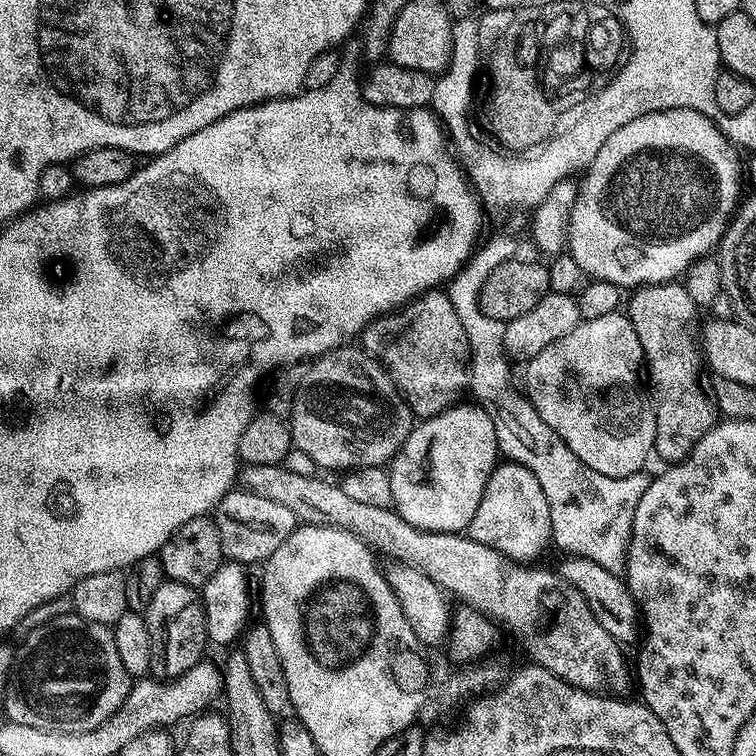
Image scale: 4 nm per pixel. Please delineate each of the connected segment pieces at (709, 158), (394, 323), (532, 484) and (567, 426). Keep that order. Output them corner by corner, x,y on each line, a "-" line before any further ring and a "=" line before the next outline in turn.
675,108
674,110
642,114
642,118
634,118
634,122
626,122
626,126
614,130
614,134
610,134
610,138
606,138
606,142
602,142
602,150
598,150
594,162
583,173
584,181
582,179
579,181
574,210
570,214
566,248
574,258
574,262
578,262
578,266
582,266
585,277
591,278
593,281
605,280
619,286
661,284
683,277
695,258
709,255
719,245
723,230
727,227
729,218
733,215
737,202
741,199
742,170
741,167
740,170
738,168
735,151
737,152
737,149
724,137
711,117
702,116
696,110
689,108
=
429,290
413,296
403,306
368,321
359,333
358,340
364,343
363,351
380,361
384,371
395,382
396,389
404,393
404,401
412,408
413,417
429,420
431,416
438,415
457,399
455,396
459,394
460,387
465,387
470,356
468,339
447,291
=
497,463
496,469
492,471
486,482
482,502
478,502
478,510
474,510
474,518
468,524
466,532
473,540
482,542
517,562
535,561
532,559
542,555
544,547
549,547
552,539
550,506
546,502
546,494
542,494
542,486
538,482
538,478
534,478
534,474
521,464
=
617,310
603,315
602,318
581,319
580,323
574,326
574,330
570,330
570,334
562,334
562,338
550,342
546,350
538,350
538,354
534,354
534,358
523,365
525,384
523,387
526,389
528,399
532,401
534,410
538,410
542,422
546,422
546,426
550,426
550,430
554,430
554,434
558,434
558,438
562,438
562,442
566,442
566,446
570,446
570,450
574,450
574,454
578,454
578,458
586,462
586,466
590,466
590,470
598,470
598,474
606,474
610,478
626,478
645,467
648,455
650,457
653,455
656,446
656,409
642,379
643,364
644,351
638,342
638,334
634,334
634,326
628,321
627,315

